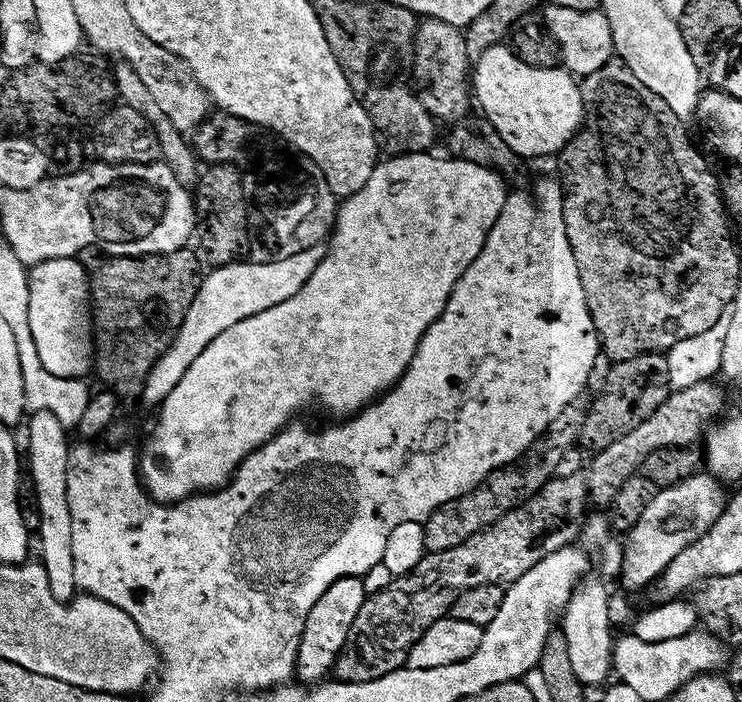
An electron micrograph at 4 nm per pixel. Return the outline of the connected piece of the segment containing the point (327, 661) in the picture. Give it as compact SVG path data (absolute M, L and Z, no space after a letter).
M357 576L339 579L315 603L313 610L307 616L306 626L303 627L303 634L300 636L296 676L301 683L314 686L323 683L333 673L341 650L348 641L350 627L358 618L358 613L367 600L368 590L364 583L366 582Z

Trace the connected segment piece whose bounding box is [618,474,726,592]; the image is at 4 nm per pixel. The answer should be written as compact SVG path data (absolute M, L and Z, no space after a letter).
M697 474L686 482L675 484L673 488L657 491L652 497L650 506L646 506L646 514L642 514L638 526L626 533L622 551L624 561L620 567L618 583L628 592L638 592L657 583L664 571L698 538L705 536L714 522L724 513L726 495L721 481L711 474Z

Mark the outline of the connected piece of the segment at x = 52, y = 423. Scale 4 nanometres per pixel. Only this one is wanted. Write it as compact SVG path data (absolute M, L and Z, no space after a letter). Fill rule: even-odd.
M33 412L27 424L26 468L27 471L28 468L32 471L30 484L36 489L36 501L40 511L38 560L44 565L46 574L50 578L50 590L54 590L54 598L67 602L78 592L74 574L74 518L70 518L70 502L68 501L69 433L54 413Z

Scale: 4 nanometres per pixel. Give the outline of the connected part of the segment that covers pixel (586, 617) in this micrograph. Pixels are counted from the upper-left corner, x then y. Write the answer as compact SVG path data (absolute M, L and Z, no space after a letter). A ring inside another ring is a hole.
M588 584L576 589L568 599L568 606L562 613L562 631L566 646L570 648L570 663L578 682L585 686L609 683L608 675L613 675L612 612L608 609L608 592L600 584Z

